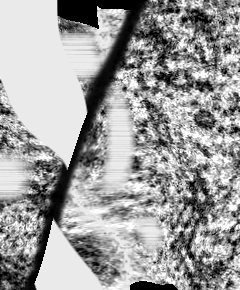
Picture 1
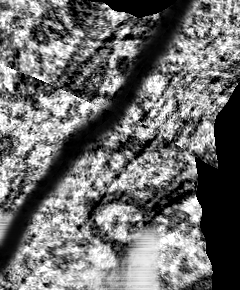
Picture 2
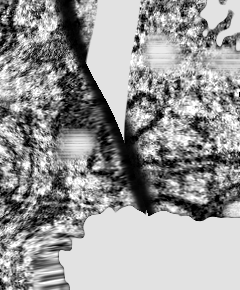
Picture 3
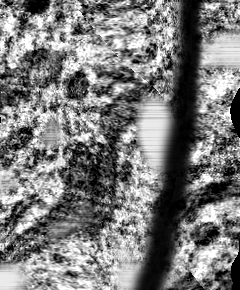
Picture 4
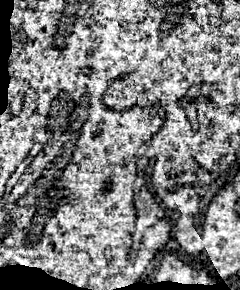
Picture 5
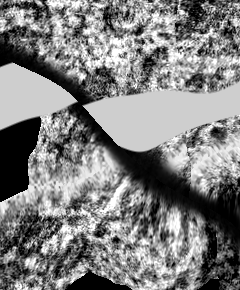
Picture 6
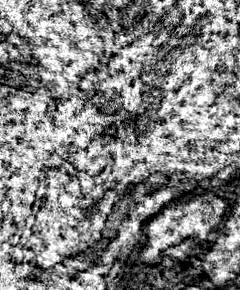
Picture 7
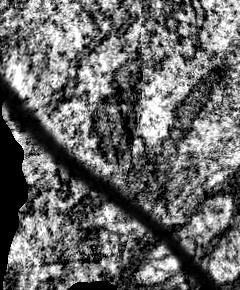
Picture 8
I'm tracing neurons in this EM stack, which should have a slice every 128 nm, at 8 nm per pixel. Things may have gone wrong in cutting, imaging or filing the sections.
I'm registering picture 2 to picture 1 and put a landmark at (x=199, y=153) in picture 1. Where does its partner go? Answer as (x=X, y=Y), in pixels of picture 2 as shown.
(x=17, y=175)

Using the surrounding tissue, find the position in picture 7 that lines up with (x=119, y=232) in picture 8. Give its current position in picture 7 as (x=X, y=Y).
(x=86, y=277)

